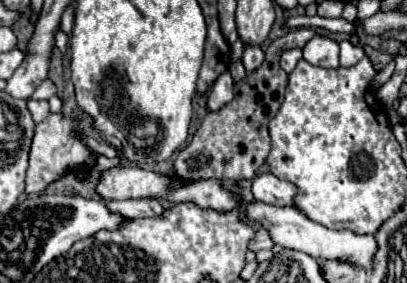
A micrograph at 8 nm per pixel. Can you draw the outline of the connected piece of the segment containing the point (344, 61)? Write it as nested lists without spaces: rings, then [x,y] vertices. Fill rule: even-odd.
[[[344,40],[340,44],[340,65],[342,67],[352,67],[366,54],[362,47],[354,46],[351,42]]]

